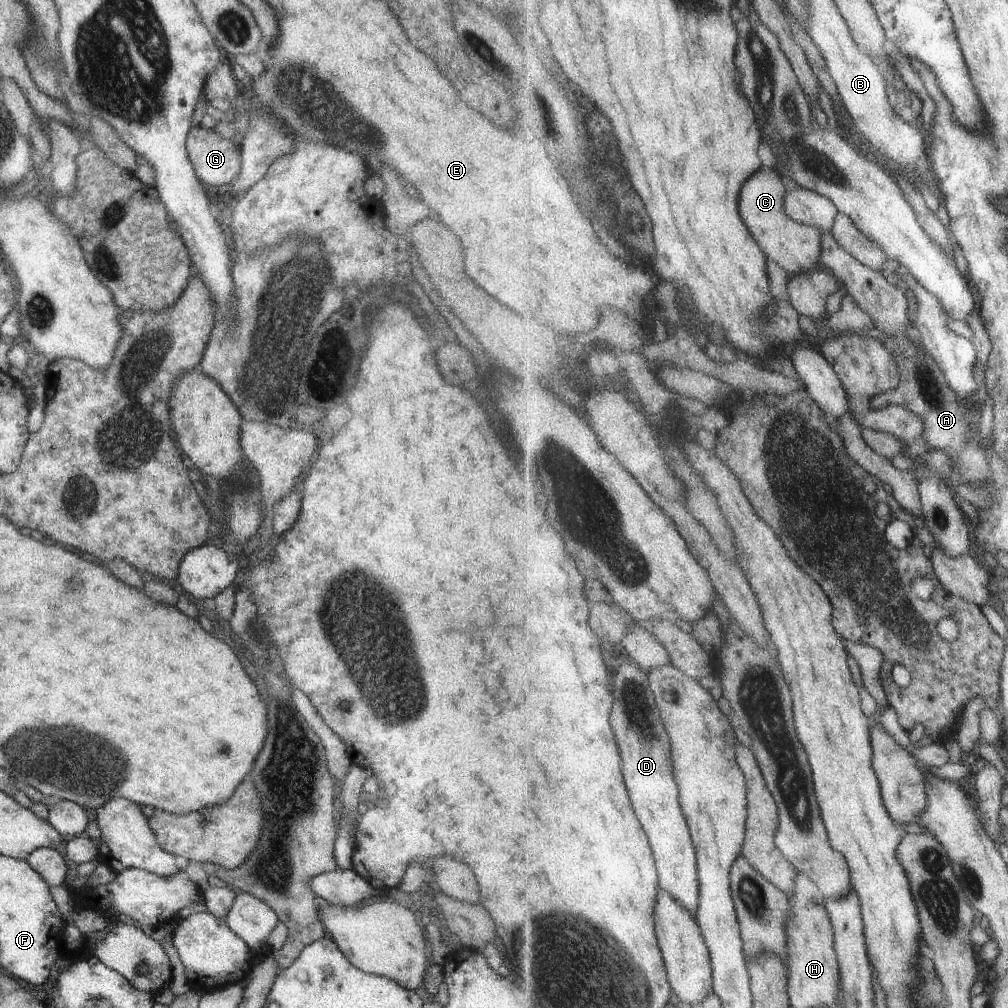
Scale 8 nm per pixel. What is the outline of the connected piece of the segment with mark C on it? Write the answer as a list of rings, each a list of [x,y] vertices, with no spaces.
[[[778,167],[758,171],[748,182],[748,188],[744,188],[742,216],[764,252],[768,252],[770,260],[780,264],[790,274],[802,274],[816,268],[822,260],[822,232],[816,226],[800,224],[786,212],[786,196],[790,187]]]

